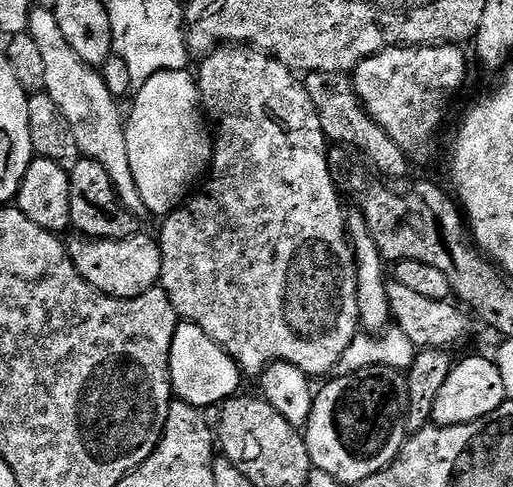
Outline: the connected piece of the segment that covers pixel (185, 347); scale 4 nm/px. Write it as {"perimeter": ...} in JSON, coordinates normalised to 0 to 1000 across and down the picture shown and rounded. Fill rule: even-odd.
{"perimeter":[[[357,659],[341,674],[337,688],[337,713],[329,729],[329,762],[333,764],[333,805],[351,823],[374,832],[380,840],[409,844],[411,838],[433,834],[437,823],[448,823],[452,815],[468,805],[466,780],[470,768],[466,749],[446,731],[444,725],[425,708],[392,671],[384,671],[372,659]]]}

